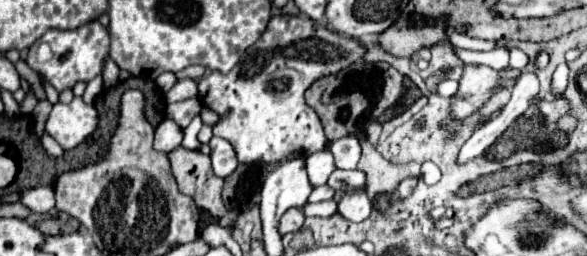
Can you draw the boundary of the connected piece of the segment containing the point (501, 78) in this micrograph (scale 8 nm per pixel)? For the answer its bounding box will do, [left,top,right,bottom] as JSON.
[452,65,518,119]

